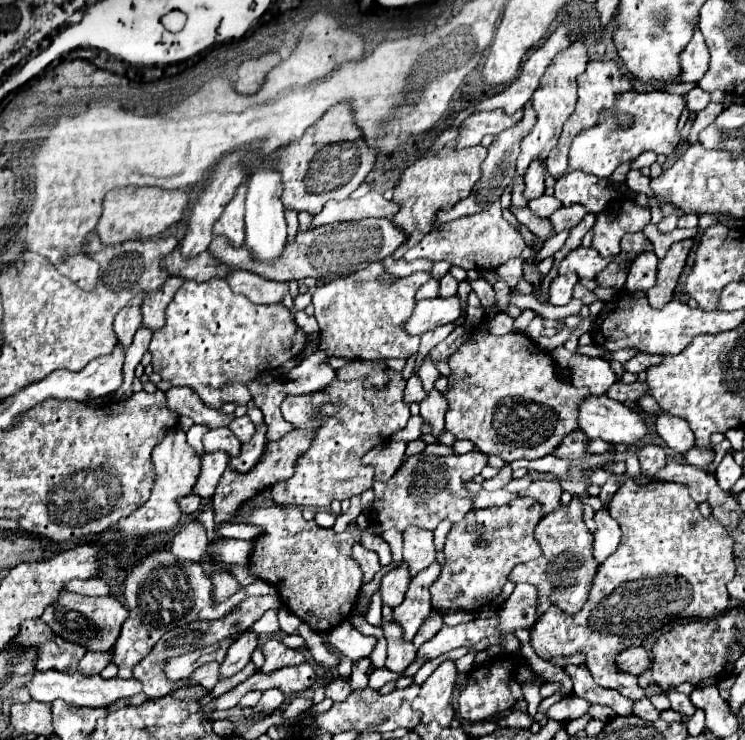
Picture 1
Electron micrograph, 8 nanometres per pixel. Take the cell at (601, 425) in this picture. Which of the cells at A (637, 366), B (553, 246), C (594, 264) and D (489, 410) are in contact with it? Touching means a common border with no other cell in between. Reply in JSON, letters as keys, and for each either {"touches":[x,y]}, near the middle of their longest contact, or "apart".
{"A":"apart","B":"apart","C":"apart","D":{"touches":[577,410]}}

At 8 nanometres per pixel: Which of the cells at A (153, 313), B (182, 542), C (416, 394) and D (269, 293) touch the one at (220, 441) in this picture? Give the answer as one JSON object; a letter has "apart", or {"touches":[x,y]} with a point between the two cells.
{"A":"apart","B":"apart","C":"apart","D":"apart"}

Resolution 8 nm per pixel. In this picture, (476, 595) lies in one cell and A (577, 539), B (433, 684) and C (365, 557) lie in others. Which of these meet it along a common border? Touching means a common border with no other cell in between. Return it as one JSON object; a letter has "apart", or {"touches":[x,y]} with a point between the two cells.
{"A":{"touches":[534,558]},"B":"apart","C":"apart"}

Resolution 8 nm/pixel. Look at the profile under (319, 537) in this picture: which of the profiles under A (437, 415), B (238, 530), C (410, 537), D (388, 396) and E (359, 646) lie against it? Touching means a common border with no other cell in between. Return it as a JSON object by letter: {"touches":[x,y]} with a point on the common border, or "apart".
{"A":"apart","B":{"touches":[254,525]},"C":"apart","D":{"touches":[288,505]},"E":{"touches":[338,624]}}

